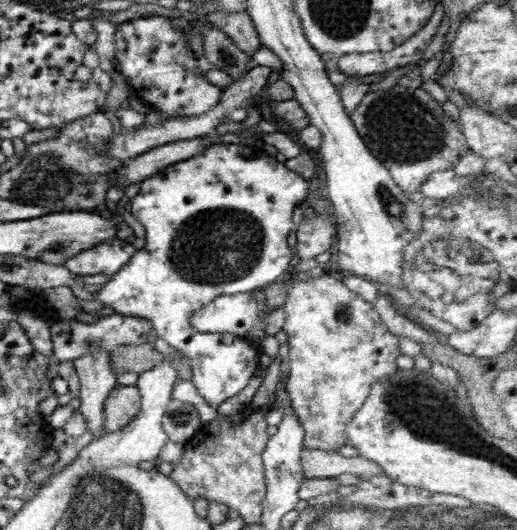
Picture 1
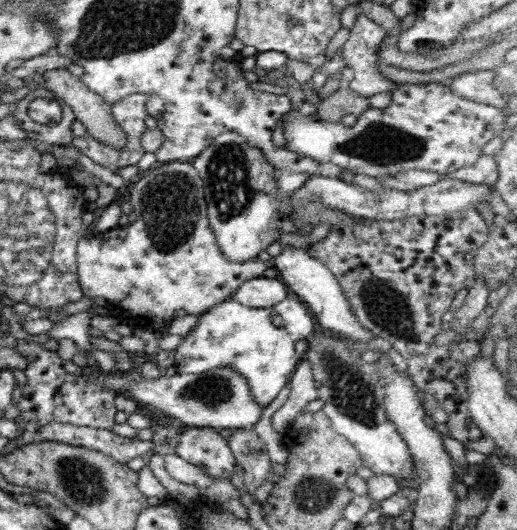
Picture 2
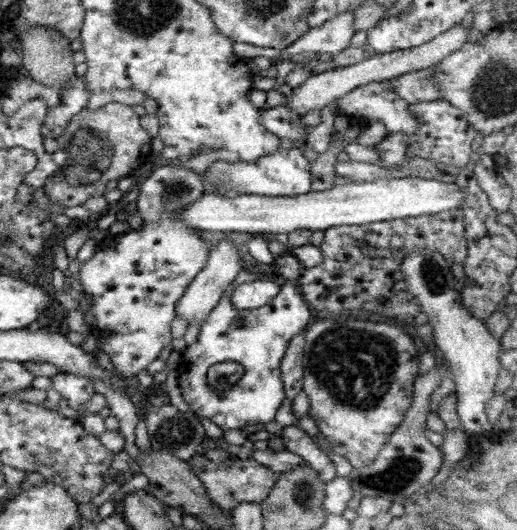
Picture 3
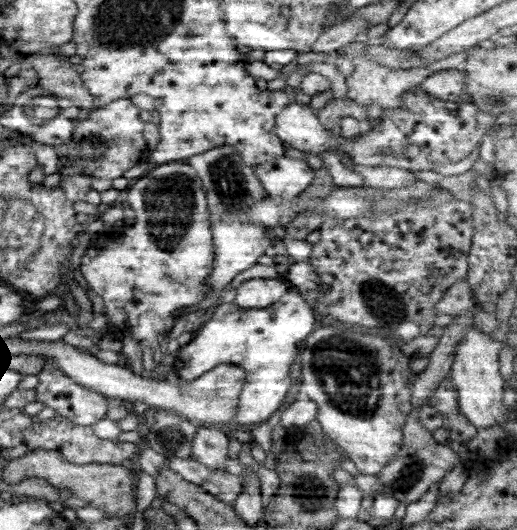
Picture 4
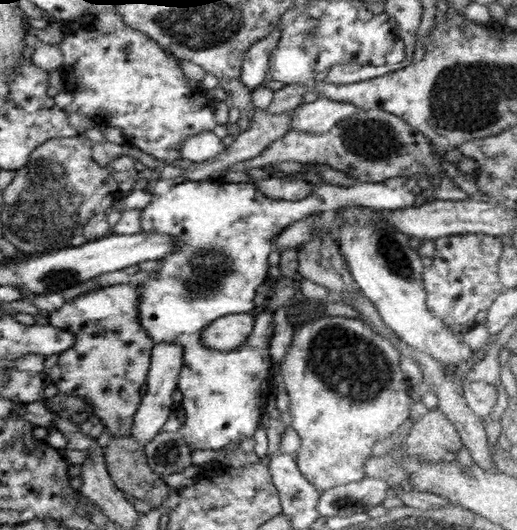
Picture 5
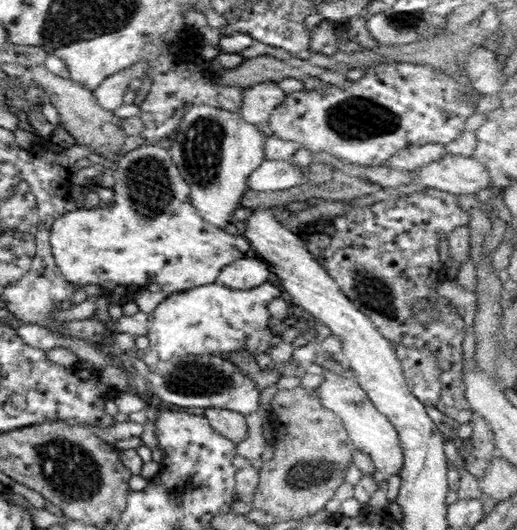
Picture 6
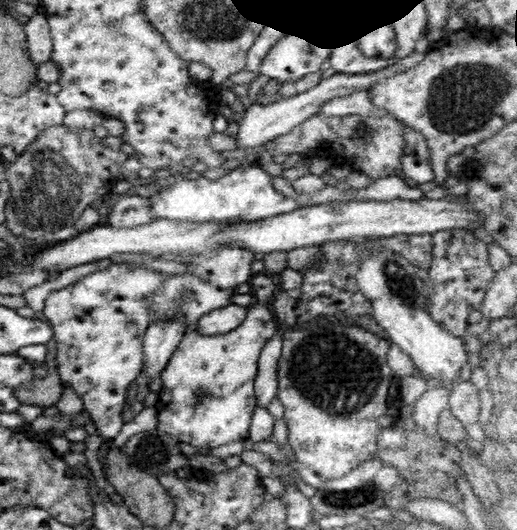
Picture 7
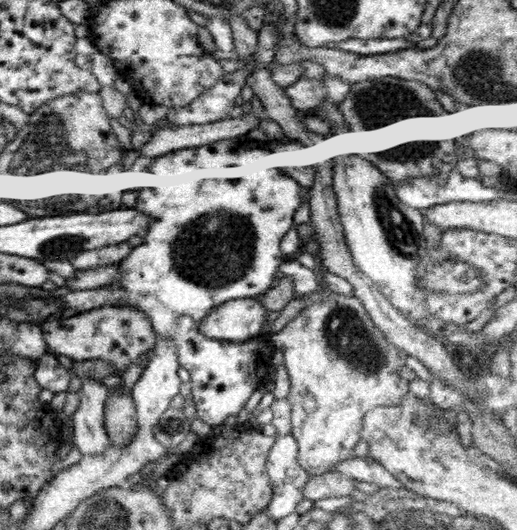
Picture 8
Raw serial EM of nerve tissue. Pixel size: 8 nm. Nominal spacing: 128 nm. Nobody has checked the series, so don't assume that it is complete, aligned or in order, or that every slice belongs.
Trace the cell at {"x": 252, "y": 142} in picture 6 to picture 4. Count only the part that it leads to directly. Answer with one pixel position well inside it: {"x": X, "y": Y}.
{"x": 231, "y": 186}

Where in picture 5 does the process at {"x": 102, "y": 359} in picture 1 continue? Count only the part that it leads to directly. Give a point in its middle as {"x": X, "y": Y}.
{"x": 98, "y": 485}

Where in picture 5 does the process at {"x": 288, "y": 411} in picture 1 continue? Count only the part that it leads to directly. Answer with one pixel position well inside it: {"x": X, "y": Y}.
{"x": 300, "y": 501}

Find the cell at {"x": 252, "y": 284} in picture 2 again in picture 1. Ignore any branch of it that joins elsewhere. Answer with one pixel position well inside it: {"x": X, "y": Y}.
{"x": 236, "y": 315}

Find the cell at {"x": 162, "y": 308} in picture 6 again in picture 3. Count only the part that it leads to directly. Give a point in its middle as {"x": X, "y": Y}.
{"x": 257, "y": 339}

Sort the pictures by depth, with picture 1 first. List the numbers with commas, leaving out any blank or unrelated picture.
1, 8, 5, 7, 3, 4, 2, 6

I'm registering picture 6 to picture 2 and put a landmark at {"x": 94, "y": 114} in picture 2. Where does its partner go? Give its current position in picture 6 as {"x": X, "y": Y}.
{"x": 68, "y": 99}

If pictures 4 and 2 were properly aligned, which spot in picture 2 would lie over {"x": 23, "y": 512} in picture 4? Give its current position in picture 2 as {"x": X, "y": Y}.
{"x": 23, "y": 512}

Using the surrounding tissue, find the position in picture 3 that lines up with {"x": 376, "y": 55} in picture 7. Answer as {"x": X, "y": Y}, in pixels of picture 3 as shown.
{"x": 410, "y": 38}

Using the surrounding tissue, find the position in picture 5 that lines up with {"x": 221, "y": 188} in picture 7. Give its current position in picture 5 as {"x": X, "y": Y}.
{"x": 229, "y": 192}

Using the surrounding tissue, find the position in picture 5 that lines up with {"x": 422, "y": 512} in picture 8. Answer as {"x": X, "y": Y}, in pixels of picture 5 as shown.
{"x": 423, "y": 519}

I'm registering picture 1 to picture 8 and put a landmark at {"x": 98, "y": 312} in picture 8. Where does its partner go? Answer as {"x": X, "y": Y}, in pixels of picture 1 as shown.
{"x": 104, "y": 314}

